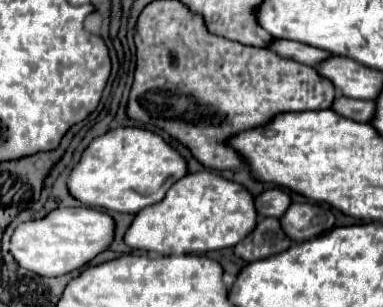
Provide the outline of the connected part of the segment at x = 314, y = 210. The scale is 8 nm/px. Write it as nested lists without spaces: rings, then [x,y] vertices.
[[[292,203],[280,217],[282,231],[292,241],[306,241],[334,227],[334,213],[328,207],[310,203]]]

